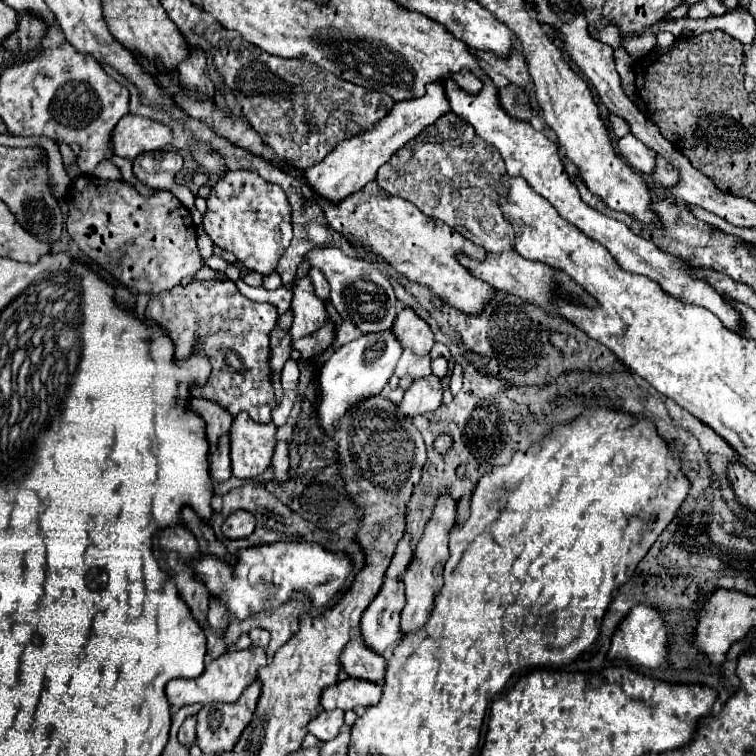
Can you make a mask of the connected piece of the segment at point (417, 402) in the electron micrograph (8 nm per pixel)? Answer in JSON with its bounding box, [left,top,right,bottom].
[398,375,442,417]

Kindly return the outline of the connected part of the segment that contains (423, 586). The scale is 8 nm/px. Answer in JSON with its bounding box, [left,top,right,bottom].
[400,493,456,633]

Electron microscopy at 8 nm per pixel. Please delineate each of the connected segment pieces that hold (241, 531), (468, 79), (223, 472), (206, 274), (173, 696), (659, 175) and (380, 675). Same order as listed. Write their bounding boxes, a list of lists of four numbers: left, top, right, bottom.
[[222,511,254,539],[454,69,482,95],[210,433,230,483],[194,266,227,281],[166,647,266,709],[654,155,680,189],[340,633,386,683]]

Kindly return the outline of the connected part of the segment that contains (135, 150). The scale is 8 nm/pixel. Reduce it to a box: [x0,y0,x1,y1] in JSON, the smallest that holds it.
[114,115,172,159]

